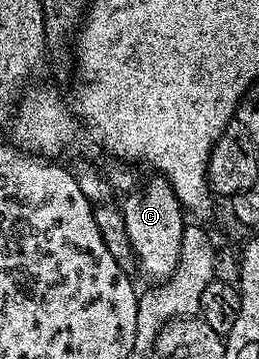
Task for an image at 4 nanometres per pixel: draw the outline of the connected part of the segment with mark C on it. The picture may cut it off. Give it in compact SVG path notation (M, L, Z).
M152 176L152 179L145 186L143 184L137 185L125 198L128 199L122 202L122 209L124 211L124 223L126 224L126 236L130 236L130 244L136 253L139 269L145 270L150 277L154 278L152 280L168 279L175 272L176 265L179 262L183 230L186 225L186 219L184 219L186 211L180 205L174 188L163 176Z

